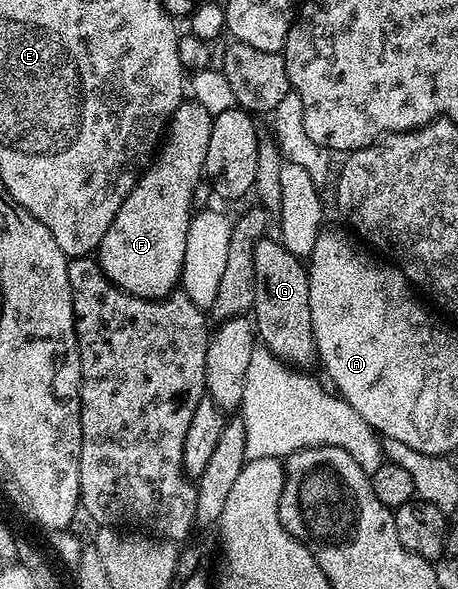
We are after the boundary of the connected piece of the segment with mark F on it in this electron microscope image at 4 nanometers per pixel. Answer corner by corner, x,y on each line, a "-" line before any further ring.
184,101
174,110
156,158
139,175
137,185
120,205
100,241
98,266
118,288
138,299
165,299
183,278
184,249
192,218
190,206
198,182
204,179
213,124
210,113
198,102

